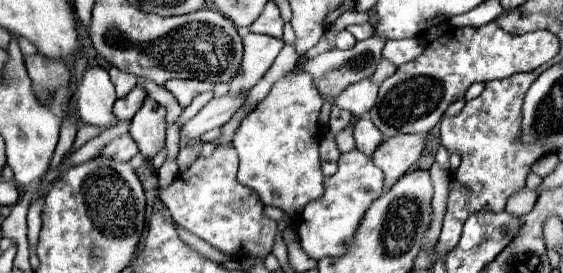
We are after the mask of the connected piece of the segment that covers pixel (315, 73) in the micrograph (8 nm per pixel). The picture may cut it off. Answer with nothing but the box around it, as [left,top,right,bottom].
[305,36,387,102]

